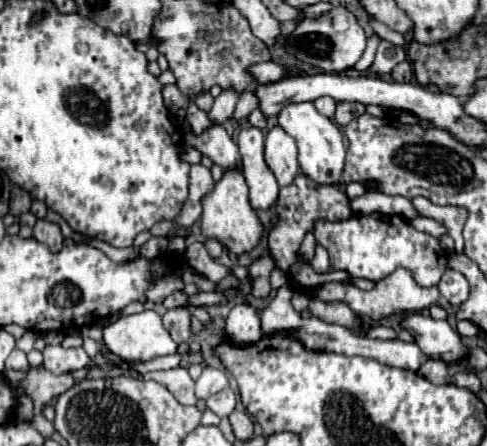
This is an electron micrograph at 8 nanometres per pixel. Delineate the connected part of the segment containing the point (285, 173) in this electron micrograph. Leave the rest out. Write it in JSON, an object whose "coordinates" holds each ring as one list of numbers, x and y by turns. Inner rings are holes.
{"coordinates":[[273,127,265,137,265,161,275,173,281,187,291,185,291,181,299,173,295,139,287,135,281,127]]}

